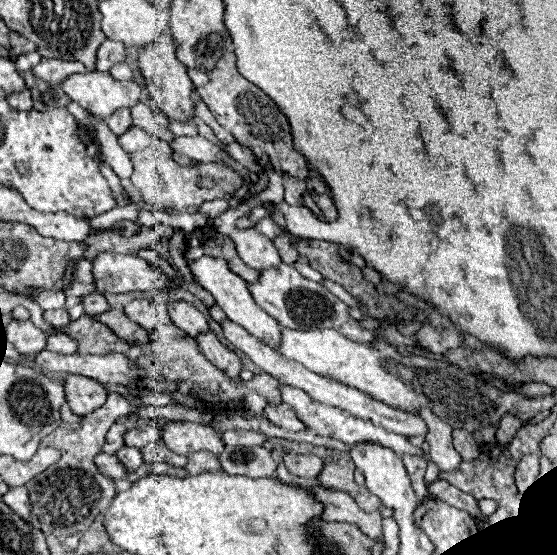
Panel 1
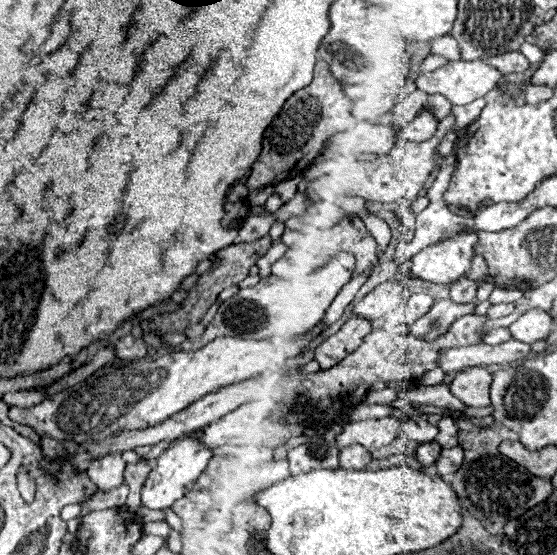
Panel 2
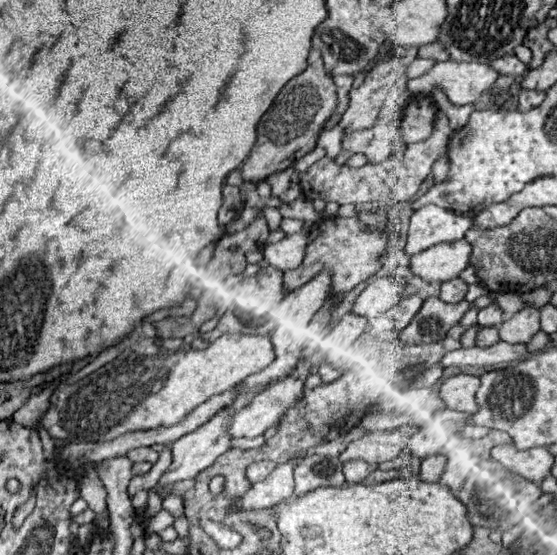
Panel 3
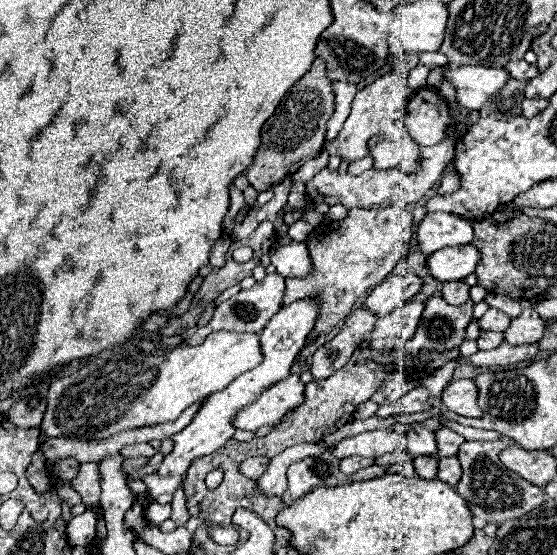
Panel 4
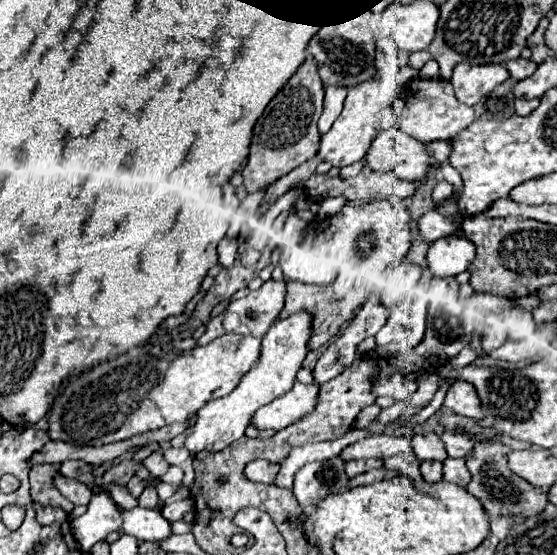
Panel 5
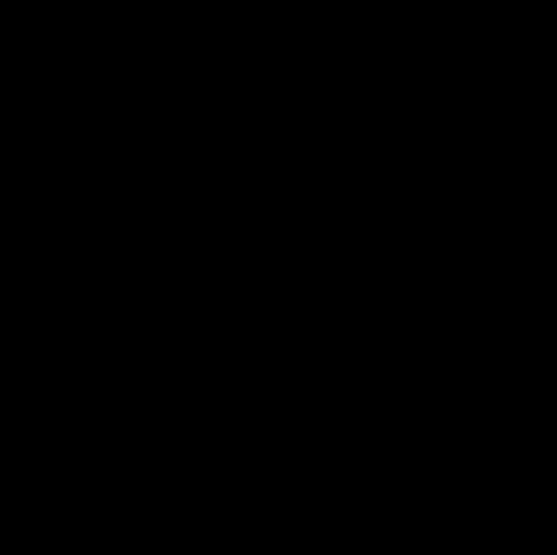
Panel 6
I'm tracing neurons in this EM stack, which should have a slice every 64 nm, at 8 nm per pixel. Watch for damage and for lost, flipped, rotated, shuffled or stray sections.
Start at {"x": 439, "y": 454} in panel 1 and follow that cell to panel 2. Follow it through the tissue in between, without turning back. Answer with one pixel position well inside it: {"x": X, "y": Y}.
{"x": 107, "y": 474}

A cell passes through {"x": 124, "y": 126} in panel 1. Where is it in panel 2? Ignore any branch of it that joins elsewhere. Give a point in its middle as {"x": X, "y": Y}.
{"x": 440, "y": 105}

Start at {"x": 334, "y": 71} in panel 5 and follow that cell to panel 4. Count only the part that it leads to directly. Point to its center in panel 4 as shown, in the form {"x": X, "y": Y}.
{"x": 352, "y": 47}

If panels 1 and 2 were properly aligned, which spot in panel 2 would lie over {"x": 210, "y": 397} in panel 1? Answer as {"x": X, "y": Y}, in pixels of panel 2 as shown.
{"x": 348, "y": 389}

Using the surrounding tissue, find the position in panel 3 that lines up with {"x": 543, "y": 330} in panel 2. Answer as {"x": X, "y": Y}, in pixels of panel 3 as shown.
{"x": 534, "y": 333}

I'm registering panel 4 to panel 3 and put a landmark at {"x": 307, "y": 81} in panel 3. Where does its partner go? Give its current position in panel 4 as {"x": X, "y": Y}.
{"x": 313, "y": 86}

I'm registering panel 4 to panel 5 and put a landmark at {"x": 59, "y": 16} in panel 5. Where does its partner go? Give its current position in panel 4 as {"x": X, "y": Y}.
{"x": 65, "y": 18}

